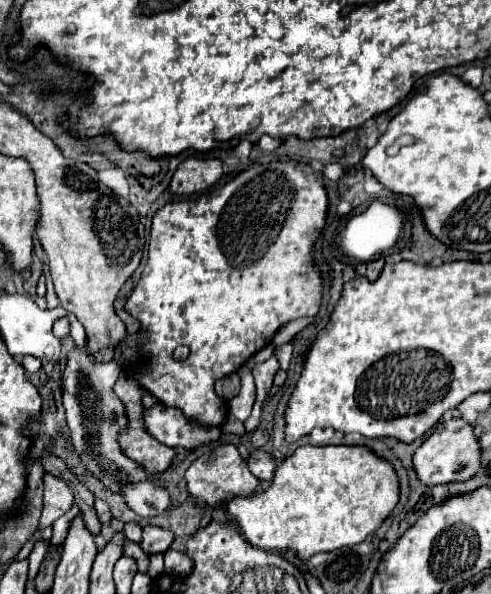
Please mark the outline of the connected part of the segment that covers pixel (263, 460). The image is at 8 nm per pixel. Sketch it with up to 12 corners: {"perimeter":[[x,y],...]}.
{"perimeter":[[255,451],[247,459],[259,481],[269,481],[275,465],[269,453]]}

